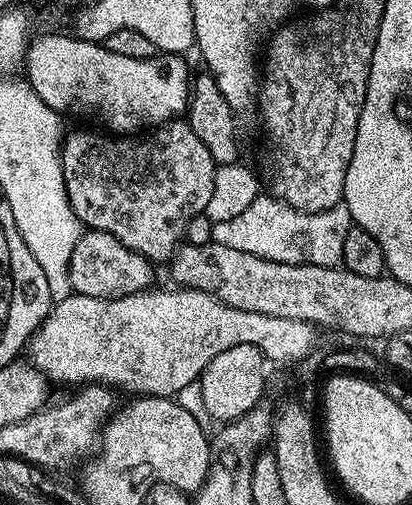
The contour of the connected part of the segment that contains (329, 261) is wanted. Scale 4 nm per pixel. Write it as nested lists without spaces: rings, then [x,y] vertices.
[[[259,194],[244,212],[238,216],[213,224],[210,239],[216,243],[235,250],[242,250],[244,253],[255,254],[264,260],[287,262],[288,264],[309,264],[323,265],[325,267],[336,267],[342,260],[343,241],[347,238],[347,230],[352,228],[353,223],[350,218],[350,211],[342,202],[335,207],[317,212],[301,212],[297,208],[291,207],[283,200],[274,195]]]

